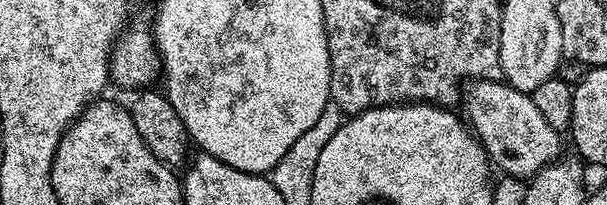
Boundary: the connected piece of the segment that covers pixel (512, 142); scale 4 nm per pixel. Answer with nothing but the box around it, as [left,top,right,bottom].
[462,78,561,180]

